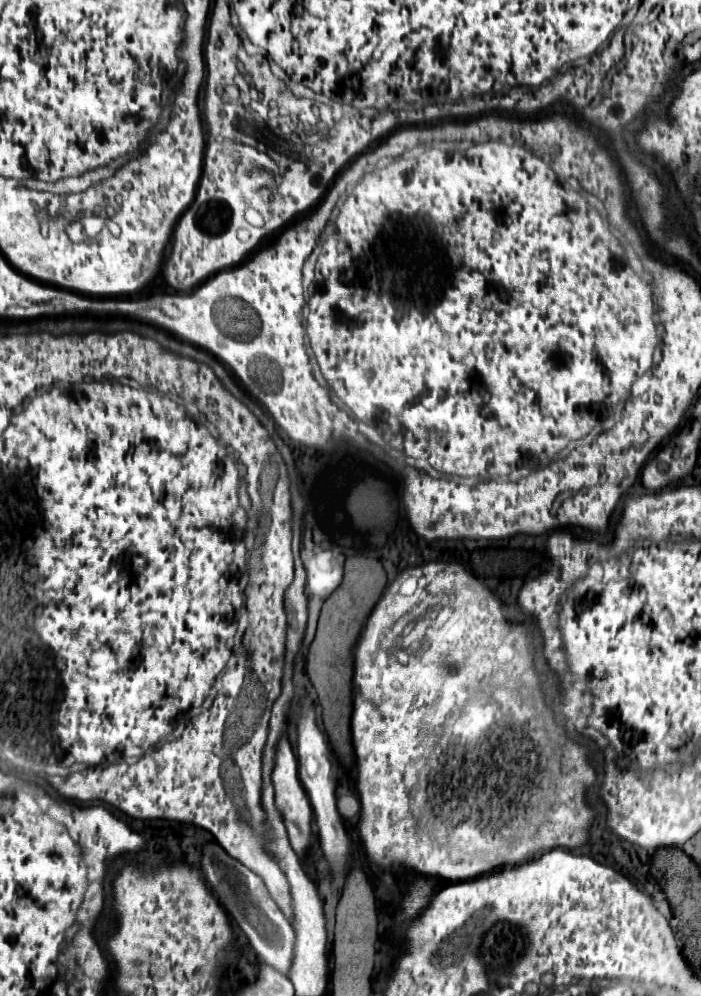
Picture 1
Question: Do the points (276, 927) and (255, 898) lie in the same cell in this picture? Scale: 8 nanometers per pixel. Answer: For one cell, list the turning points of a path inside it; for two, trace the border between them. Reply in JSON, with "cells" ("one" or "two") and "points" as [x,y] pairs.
{"cells":"one","points":[[268,925]]}

